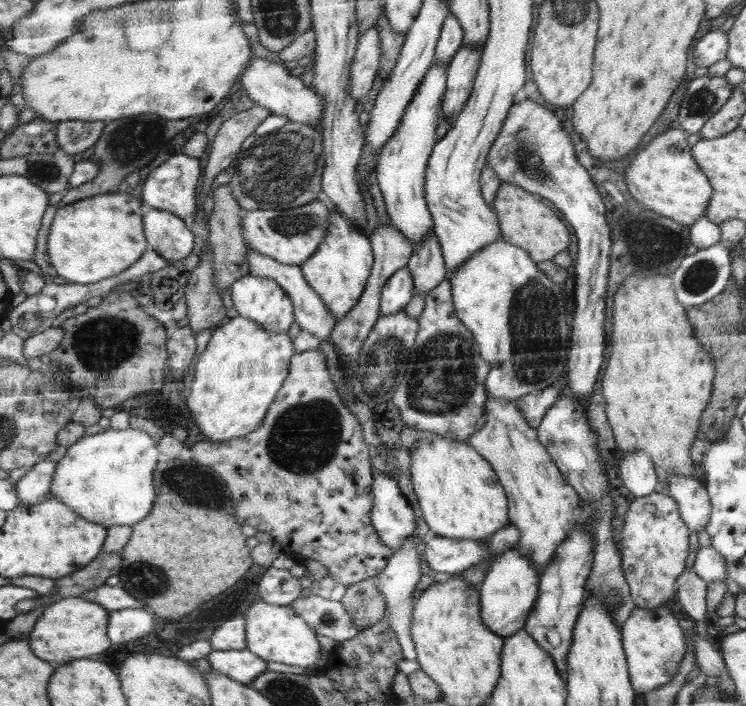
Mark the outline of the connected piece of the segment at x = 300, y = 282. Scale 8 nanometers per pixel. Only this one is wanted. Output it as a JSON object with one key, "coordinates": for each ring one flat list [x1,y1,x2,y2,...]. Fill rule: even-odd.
{"coordinates":[[247,246,247,248,246,259,248,259,248,265,250,265,250,272,248,274,268,277,268,279,278,282,287,291,291,301,294,303,295,321,299,324,300,328,307,330,310,334,314,334,322,342,328,340,331,336,331,330,335,328,337,323,336,315,332,314,327,303,323,301,323,298,320,298,319,294,316,294,316,291,307,282,302,266,279,263,276,262,276,259,272,259,266,254,258,254,250,246]]}

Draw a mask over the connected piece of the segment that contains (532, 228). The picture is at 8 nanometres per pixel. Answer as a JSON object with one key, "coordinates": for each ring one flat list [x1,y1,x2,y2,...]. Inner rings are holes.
{"coordinates":[[502,184,498,190,495,201,491,203,495,213,499,217,499,230,501,238,505,242,528,251,537,263,553,260,559,266,567,268,572,259,566,250,570,242,570,230,564,226,564,222,540,200,536,200,528,191,514,186,514,184],[564,250,564,254,560,254],[560,254,560,258,554,258]]}

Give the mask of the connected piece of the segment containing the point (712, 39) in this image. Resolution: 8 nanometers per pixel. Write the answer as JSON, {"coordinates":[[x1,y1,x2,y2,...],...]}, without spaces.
{"coordinates":[[720,29,706,30,706,34,694,46,694,63,697,67,715,65,719,60,727,58,729,48,730,39,726,32]]}

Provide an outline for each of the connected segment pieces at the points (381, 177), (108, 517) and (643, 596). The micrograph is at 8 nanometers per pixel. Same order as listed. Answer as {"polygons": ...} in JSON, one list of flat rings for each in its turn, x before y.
{"polygons":[[[436,58,428,72,422,76,420,86,392,139,380,150,377,159,377,180,384,198,390,222,410,240,413,250,433,234,435,223,426,200,426,169,437,144,440,103,447,91,447,67,440,66]],[[110,427,98,434,84,435,78,442,67,448,63,459,56,464,54,476,50,484,50,493,56,495,63,503,67,503,79,515,90,522,102,523,105,527,114,525,134,525,146,518,156,498,154,490,156,465,158,465,158,450,154,439,147,431,128,427,116,430]],[[658,490,646,496,634,497,624,517,620,550,626,582,636,608,658,609,674,594,674,582,684,571,688,556,688,534,690,532,680,515,679,505,671,495]]]}

